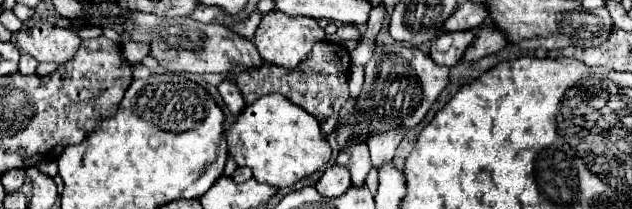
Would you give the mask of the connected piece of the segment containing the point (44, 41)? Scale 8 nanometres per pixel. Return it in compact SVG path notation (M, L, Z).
M36 22L16 34L16 46L38 62L64 64L76 54L80 42L82 40L76 32L50 22Z

